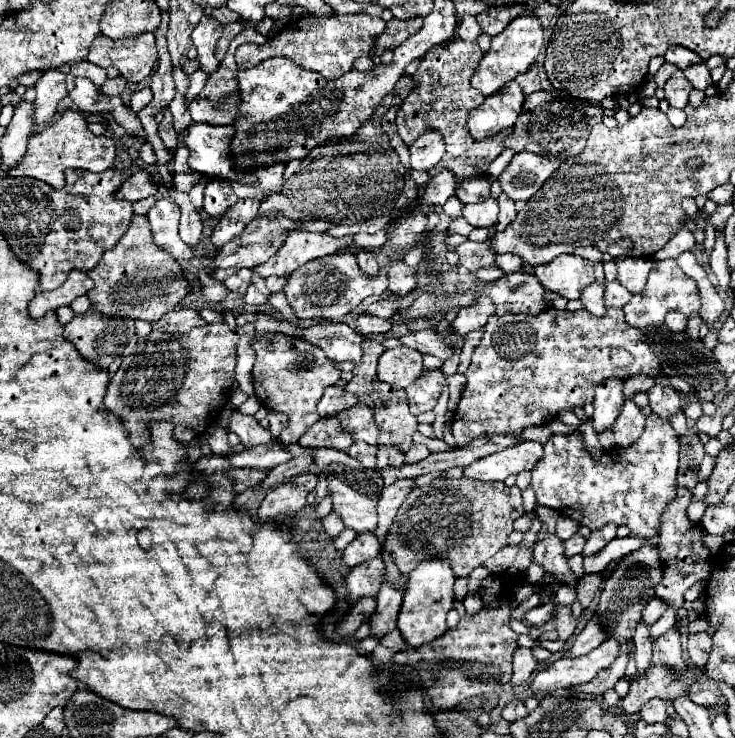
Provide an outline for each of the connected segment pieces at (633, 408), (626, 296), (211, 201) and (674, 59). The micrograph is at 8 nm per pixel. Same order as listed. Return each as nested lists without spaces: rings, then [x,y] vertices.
[[[632,400],[624,402],[624,408],[616,420],[616,426],[612,426],[616,446],[630,446],[632,442],[636,442],[644,432],[644,422],[646,422],[646,416],[640,412],[640,408]]]
[[[612,280],[606,284],[608,308],[624,308],[630,302],[630,298],[632,298],[632,294],[618,280]]]
[[[208,182],[206,184],[204,212],[210,218],[220,218],[236,202],[238,202],[238,196],[232,192],[232,188],[228,188],[224,184],[218,184],[218,182]]]
[[[672,46],[672,48],[664,54],[664,60],[676,64],[680,70],[684,70],[686,66],[692,66],[692,64],[700,64],[700,62],[702,62],[702,58],[700,58],[696,52],[688,50],[688,48],[682,48],[682,46]]]

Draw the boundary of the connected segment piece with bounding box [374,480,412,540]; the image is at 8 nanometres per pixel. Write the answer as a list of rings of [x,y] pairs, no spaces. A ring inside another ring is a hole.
[[[400,480],[392,486],[386,486],[380,494],[380,500],[378,500],[378,526],[374,530],[374,536],[378,540],[384,540],[394,516],[396,516],[396,510],[400,508],[402,500],[406,498],[406,494],[412,490],[412,480]]]

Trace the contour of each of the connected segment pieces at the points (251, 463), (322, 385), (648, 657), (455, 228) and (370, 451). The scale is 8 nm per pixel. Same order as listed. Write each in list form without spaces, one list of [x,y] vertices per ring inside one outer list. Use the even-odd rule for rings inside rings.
[[[256,446],[252,450],[244,450],[240,454],[230,454],[228,462],[234,468],[256,468],[256,470],[272,470],[274,466],[288,462],[290,454],[278,446]]]
[[[286,334],[258,336],[252,340],[252,348],[256,352],[256,362],[252,370],[254,382],[260,386],[262,404],[268,410],[276,410],[288,416],[288,428],[280,434],[284,444],[298,443],[298,438],[320,420],[316,414],[316,404],[322,398],[324,390],[330,384],[340,380],[340,370],[324,356],[324,352],[316,346],[310,346],[304,340]]]
[[[640,626],[636,628],[636,636],[634,636],[634,646],[636,646],[636,666],[638,670],[646,670],[652,662],[652,642],[650,642],[650,632],[648,626]]]
[[[458,218],[454,220],[450,226],[448,226],[448,232],[450,234],[460,234],[460,236],[468,236],[472,232],[472,226],[468,222],[464,222],[464,218]]]
[[[354,442],[348,454],[356,458],[364,468],[376,468],[376,446],[370,446],[366,442]]]

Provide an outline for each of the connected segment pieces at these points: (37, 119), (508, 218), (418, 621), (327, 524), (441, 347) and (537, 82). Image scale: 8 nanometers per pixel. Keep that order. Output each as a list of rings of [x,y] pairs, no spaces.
[[[46,70],[36,82],[34,126],[44,126],[54,120],[58,102],[68,94],[66,76],[60,70]]]
[[[504,192],[500,194],[498,204],[500,204],[500,214],[498,214],[498,224],[494,228],[504,230],[516,218],[516,208],[514,208],[514,200],[510,200]]]
[[[422,562],[416,570],[408,574],[408,590],[404,592],[404,602],[398,614],[398,630],[408,646],[428,644],[448,632],[446,614],[454,606],[454,572],[448,562]]]
[[[332,512],[332,520],[324,520],[322,526],[324,526],[324,532],[328,534],[328,538],[336,538],[344,530],[344,524],[340,522],[340,518],[336,518],[334,512]]]
[[[434,330],[412,332],[412,334],[402,336],[400,340],[402,340],[404,346],[408,346],[408,348],[412,348],[412,350],[418,350],[418,352],[422,352],[422,354],[432,354],[432,356],[436,356],[436,358],[442,360],[442,362],[450,360],[450,358],[458,352],[452,344],[444,342],[444,340],[440,338],[440,334],[436,334]]]
[[[532,64],[528,72],[516,76],[516,82],[520,84],[520,88],[522,88],[522,92],[524,92],[526,98],[528,98],[530,94],[534,94],[534,92],[540,92],[540,90],[552,90],[552,88],[550,88],[550,82],[546,80],[546,74],[544,74],[544,70],[542,70],[542,64],[540,64],[540,78],[538,78],[538,68],[536,68],[536,64]]]

